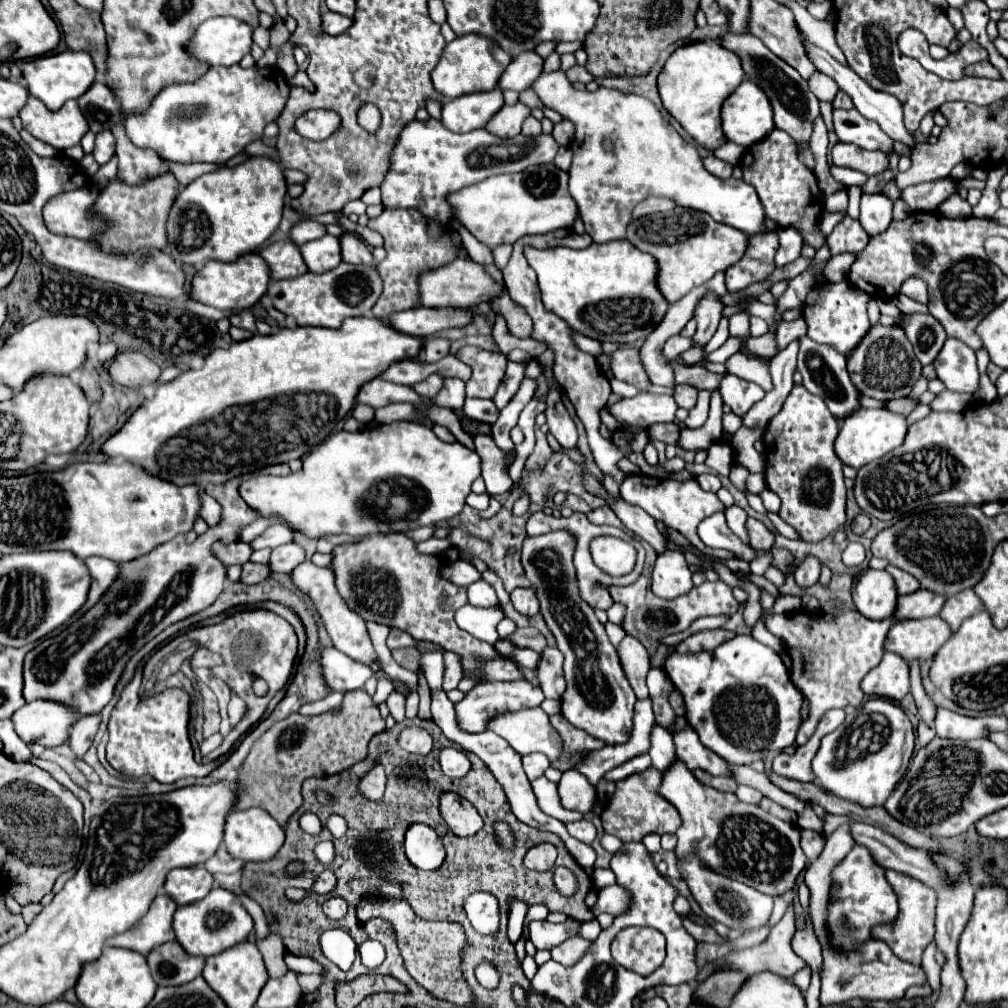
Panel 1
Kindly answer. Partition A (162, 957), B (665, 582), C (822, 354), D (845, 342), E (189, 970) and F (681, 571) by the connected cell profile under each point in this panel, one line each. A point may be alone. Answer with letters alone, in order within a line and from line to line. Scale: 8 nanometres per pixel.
A E
B F
C
D

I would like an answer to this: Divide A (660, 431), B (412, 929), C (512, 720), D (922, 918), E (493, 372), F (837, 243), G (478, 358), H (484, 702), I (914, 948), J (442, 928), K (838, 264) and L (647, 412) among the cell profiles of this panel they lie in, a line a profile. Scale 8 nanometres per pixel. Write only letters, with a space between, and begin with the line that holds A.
A
B J
C
D I
E G
F
H
K
L

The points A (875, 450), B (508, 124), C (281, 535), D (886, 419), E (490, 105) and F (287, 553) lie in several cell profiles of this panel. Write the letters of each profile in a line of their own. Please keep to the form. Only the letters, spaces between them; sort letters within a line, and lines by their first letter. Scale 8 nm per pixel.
A D
B
C
E
F

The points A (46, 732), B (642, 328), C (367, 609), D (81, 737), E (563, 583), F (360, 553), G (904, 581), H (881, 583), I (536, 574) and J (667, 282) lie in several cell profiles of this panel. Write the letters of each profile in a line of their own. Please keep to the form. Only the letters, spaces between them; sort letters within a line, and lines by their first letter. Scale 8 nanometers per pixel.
A
B
C F
D
E I
G
H
J

